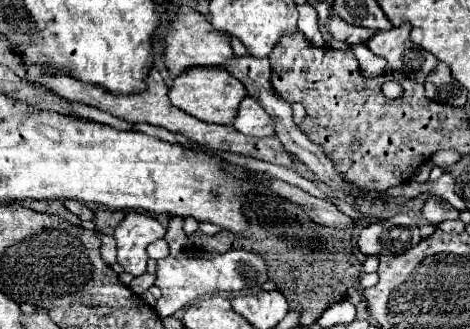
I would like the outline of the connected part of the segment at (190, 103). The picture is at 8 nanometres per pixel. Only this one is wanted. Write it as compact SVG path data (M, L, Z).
M193 67L187 73L175 77L169 89L169 99L179 109L207 123L223 123L223 125L235 121L239 101L243 101L245 95L247 91L243 89L243 83L233 75L229 75L225 67Z

